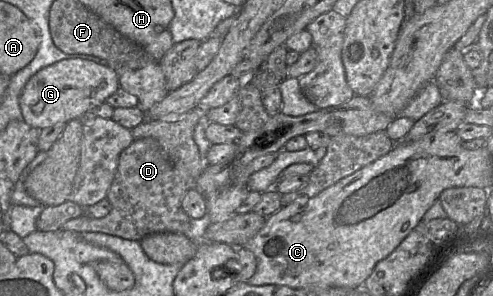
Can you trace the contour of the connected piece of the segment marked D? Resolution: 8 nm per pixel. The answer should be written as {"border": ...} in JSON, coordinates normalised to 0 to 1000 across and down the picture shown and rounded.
{"border":[[[312,466],[272,473],[243,524],[229,618],[217,652],[227,693],[219,726],[191,736],[176,726],[144,740],[130,753],[124,777],[154,784],[205,784],[260,811],[286,814],[292,801],[325,784],[377,787],[385,770],[387,736],[369,703],[369,672],[379,649],[398,632],[391,601],[367,601],[349,551]]]}

